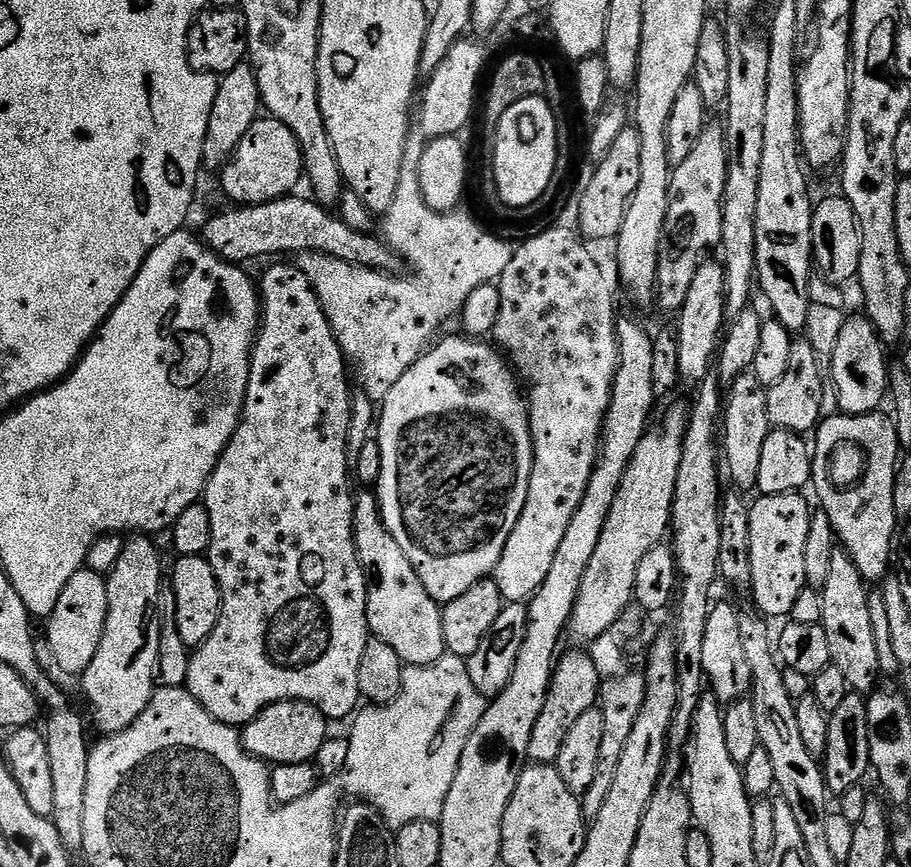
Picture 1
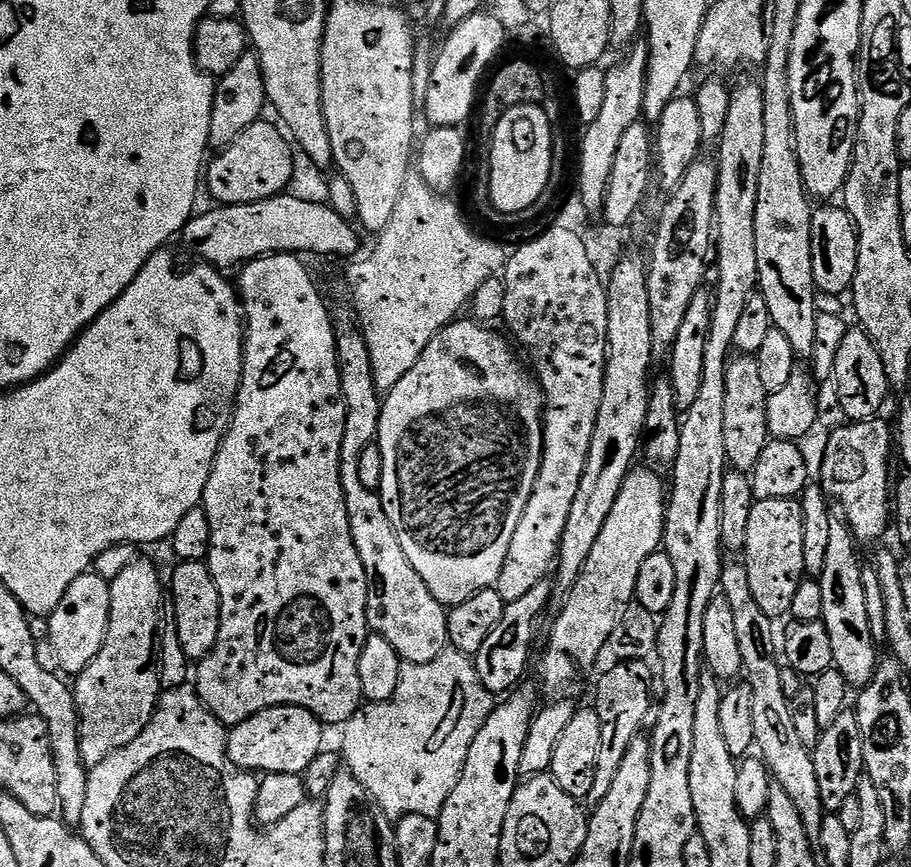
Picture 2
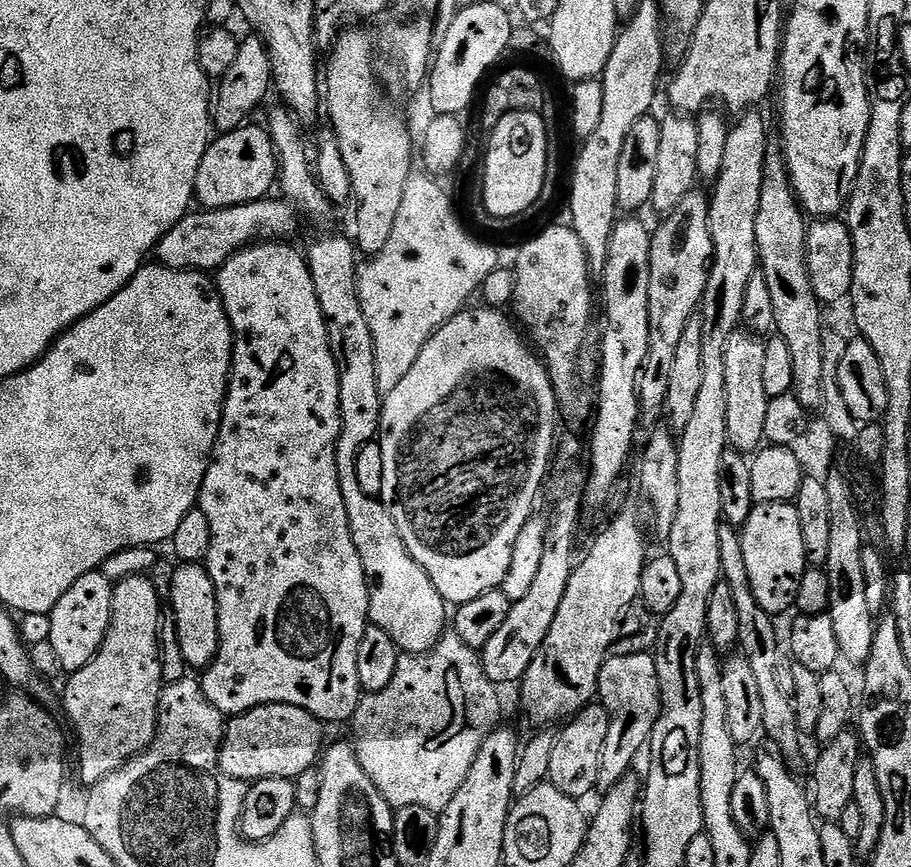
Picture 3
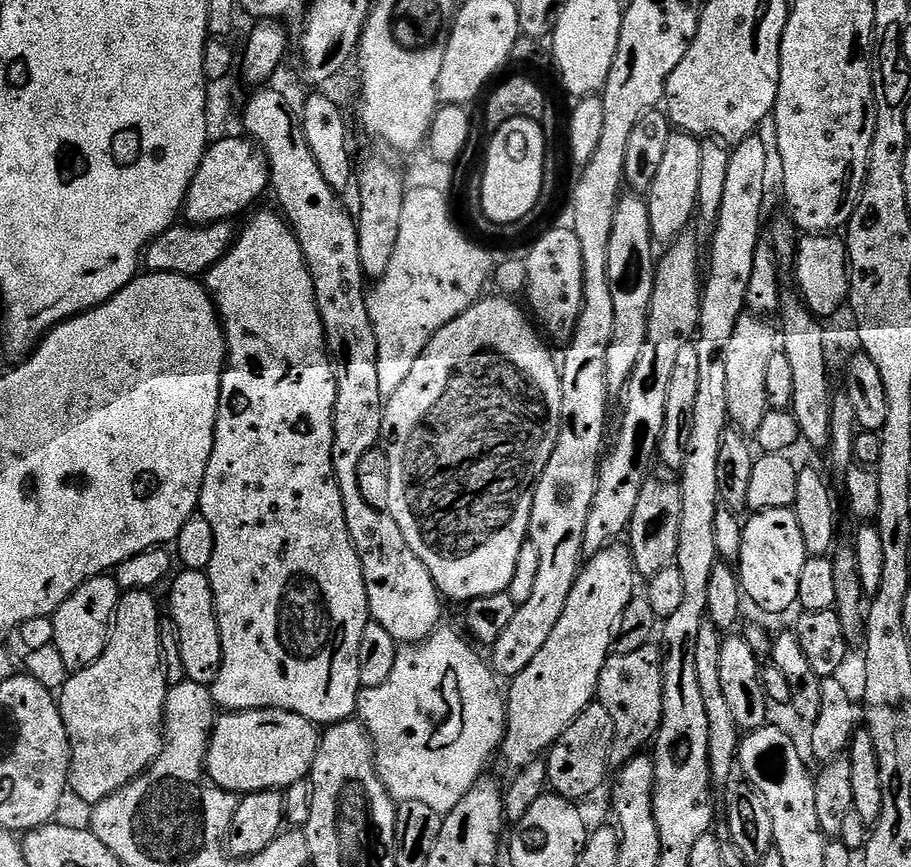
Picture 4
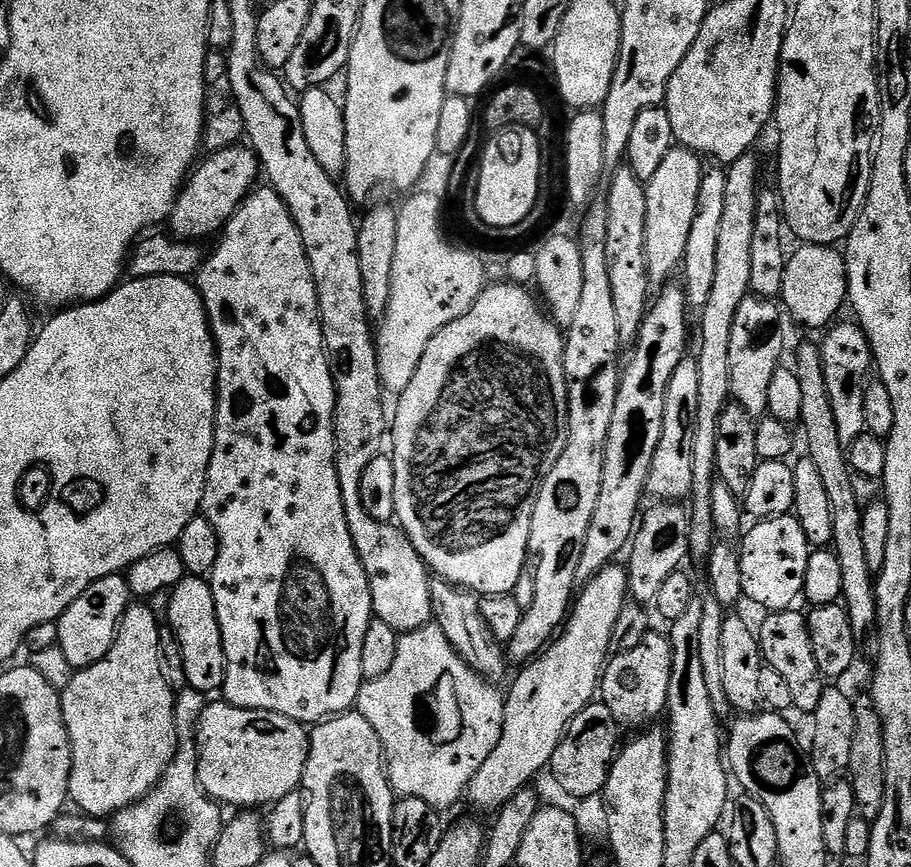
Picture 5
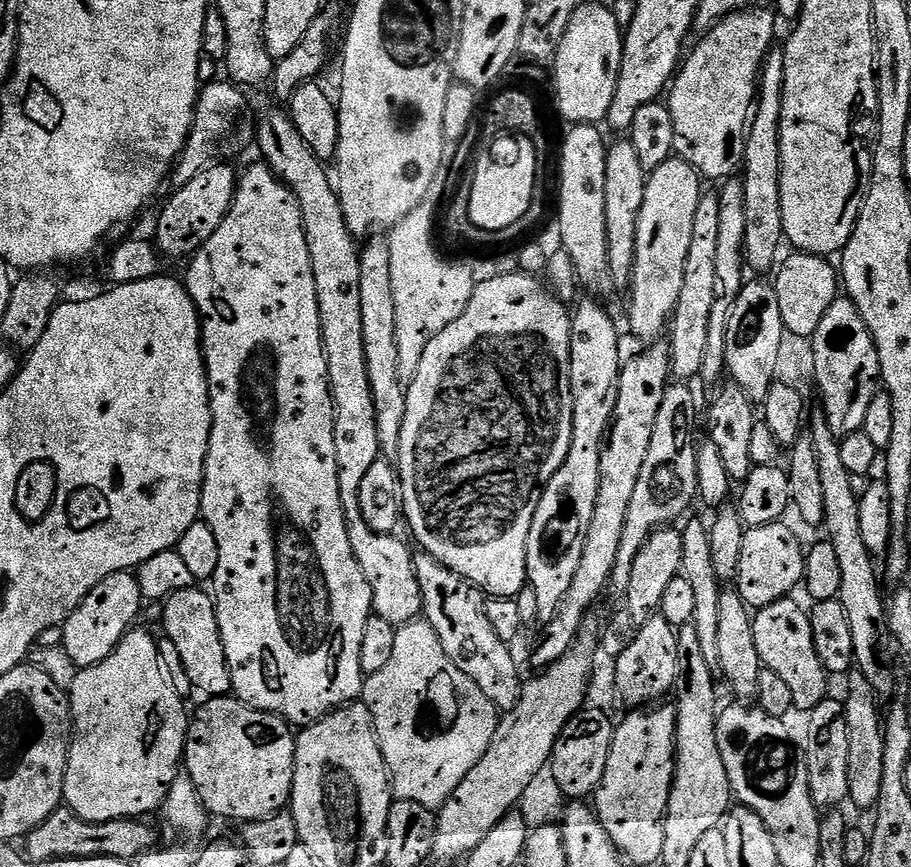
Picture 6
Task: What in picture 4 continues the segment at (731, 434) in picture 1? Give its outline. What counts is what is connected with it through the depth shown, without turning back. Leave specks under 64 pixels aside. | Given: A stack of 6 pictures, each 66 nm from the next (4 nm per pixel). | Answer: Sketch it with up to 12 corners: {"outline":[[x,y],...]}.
{"outline":[[763,315],[734,322],[726,342],[726,410],[755,434],[770,410],[766,369],[778,332]]}

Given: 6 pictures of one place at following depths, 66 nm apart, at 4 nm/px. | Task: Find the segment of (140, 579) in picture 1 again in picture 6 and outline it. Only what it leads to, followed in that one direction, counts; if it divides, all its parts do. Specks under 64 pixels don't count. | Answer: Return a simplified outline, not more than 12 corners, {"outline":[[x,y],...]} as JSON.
{"outline":[[133,627],[70,689],[63,803],[144,818],[189,709]]}

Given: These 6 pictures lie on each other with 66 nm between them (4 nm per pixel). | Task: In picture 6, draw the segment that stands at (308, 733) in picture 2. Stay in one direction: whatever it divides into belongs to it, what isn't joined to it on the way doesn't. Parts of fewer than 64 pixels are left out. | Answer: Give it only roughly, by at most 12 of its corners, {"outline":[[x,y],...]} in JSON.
{"outline":[[231,695],[191,713],[182,764],[205,809],[285,811],[296,736]]}

